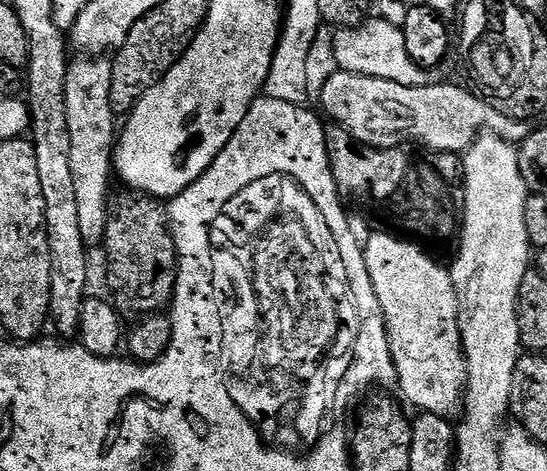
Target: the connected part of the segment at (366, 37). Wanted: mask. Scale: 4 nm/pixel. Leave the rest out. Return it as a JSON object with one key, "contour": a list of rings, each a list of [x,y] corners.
{"contour":[[[371,17],[355,28],[337,29],[333,37],[336,63],[342,72],[388,79],[403,86],[430,84],[430,72],[418,66],[407,54],[400,26],[387,23],[378,17]]]}

